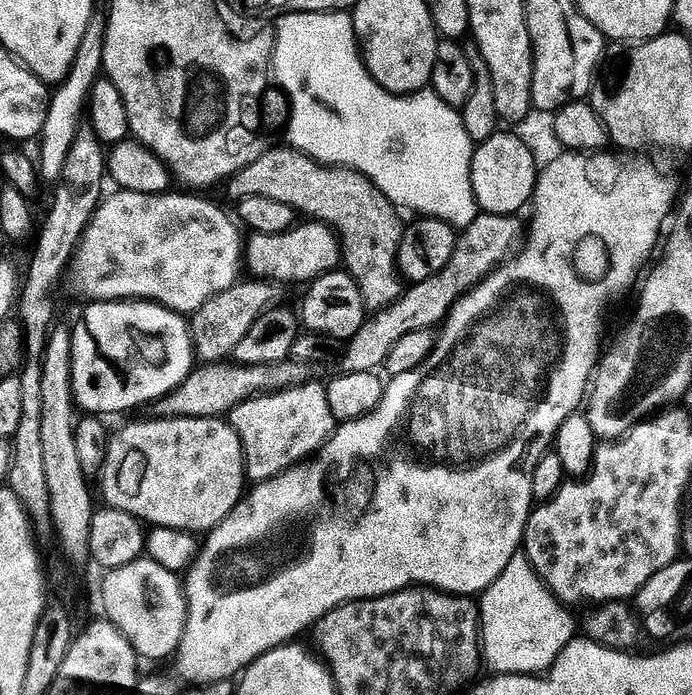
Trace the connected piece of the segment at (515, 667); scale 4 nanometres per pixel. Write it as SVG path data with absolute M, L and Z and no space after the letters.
M517 552L507 564L506 570L499 575L498 581L487 588L479 599L480 622L482 624L482 648L489 668L495 675L502 673L530 673L544 674L551 665L559 661L565 650L575 641L574 634L578 632L578 625L569 615L565 615L565 608L550 598L550 593L540 582L540 574L530 566L529 560Z

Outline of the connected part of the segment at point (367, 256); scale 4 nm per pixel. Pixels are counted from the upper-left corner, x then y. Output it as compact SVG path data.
M278 147L270 148L266 153L263 151L250 166L227 180L227 197L263 195L297 212L325 219L341 230L345 235L345 271L355 280L369 311L395 305L401 299L402 284L398 280L397 264L406 224L381 187L371 185L355 173L321 168L296 152Z

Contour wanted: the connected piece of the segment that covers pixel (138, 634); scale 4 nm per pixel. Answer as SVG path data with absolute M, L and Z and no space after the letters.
M141 556L127 566L105 571L99 601L103 606L101 608L103 613L122 629L122 634L132 642L141 659L145 661L164 660L167 657L169 659L178 651L188 618L188 604L183 581L177 573L164 568L152 558Z

